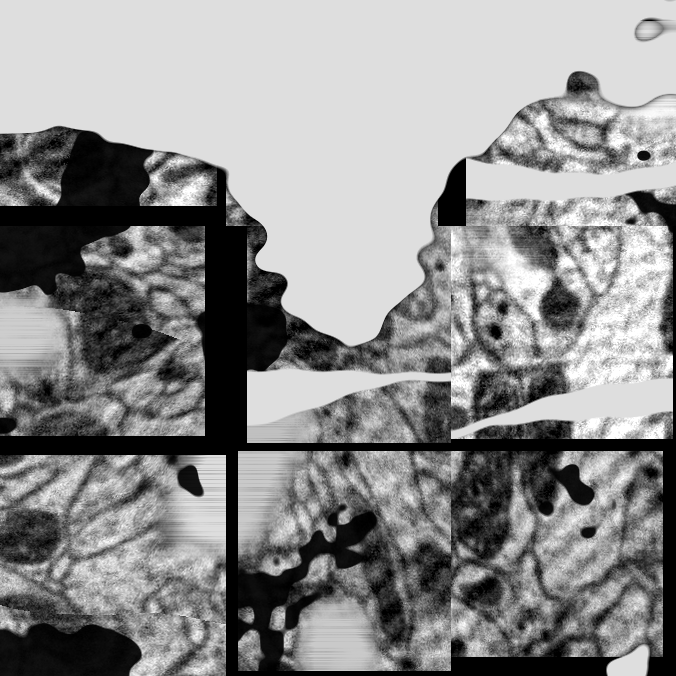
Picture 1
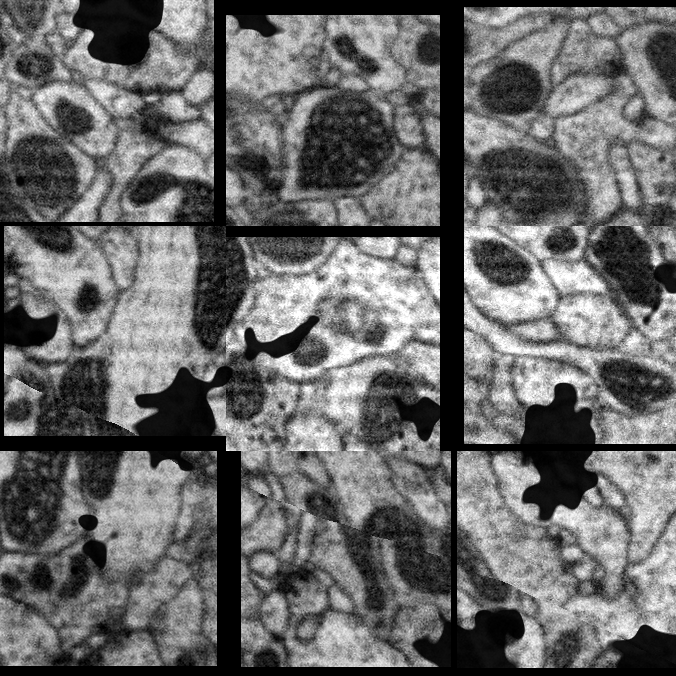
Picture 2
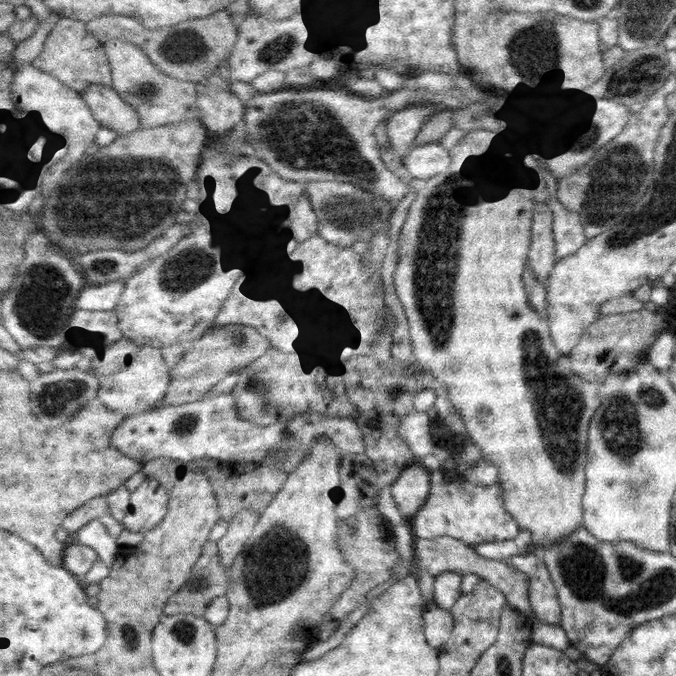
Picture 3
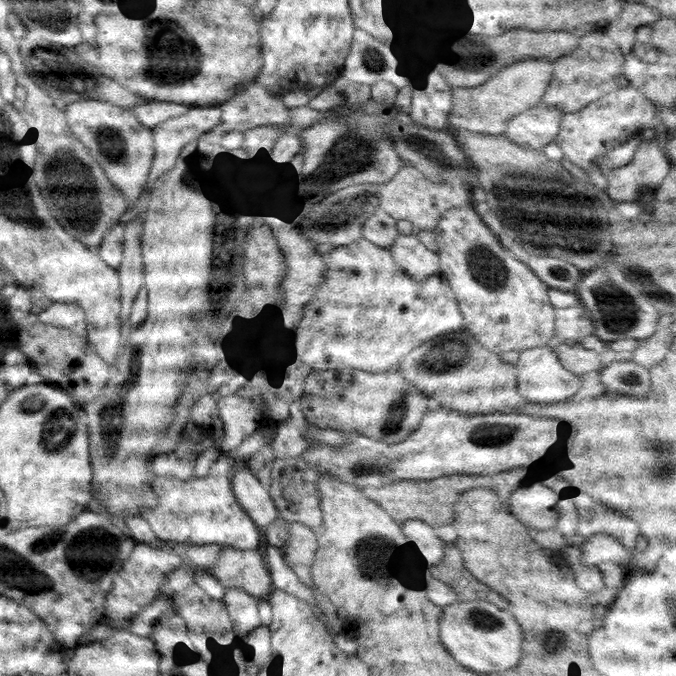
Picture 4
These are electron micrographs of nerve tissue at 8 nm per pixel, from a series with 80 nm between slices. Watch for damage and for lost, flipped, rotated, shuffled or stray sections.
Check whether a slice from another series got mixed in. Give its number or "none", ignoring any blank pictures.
none

